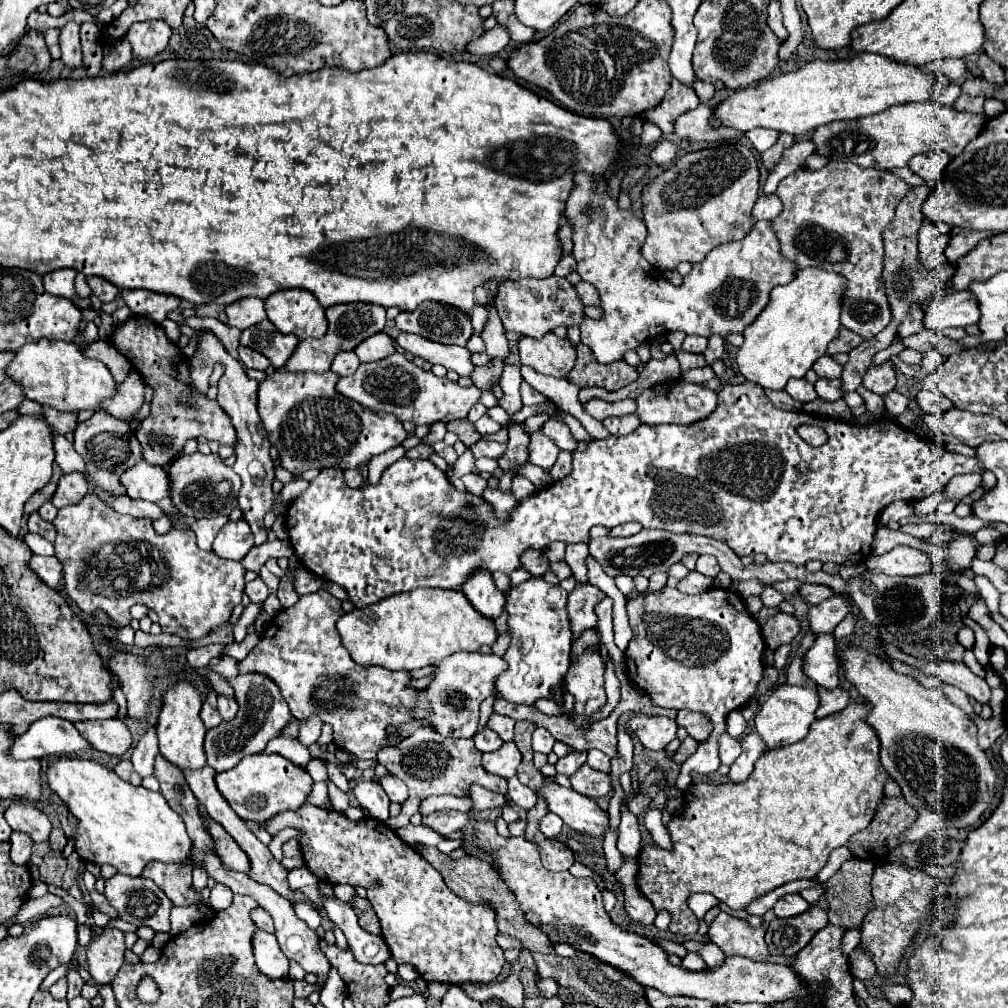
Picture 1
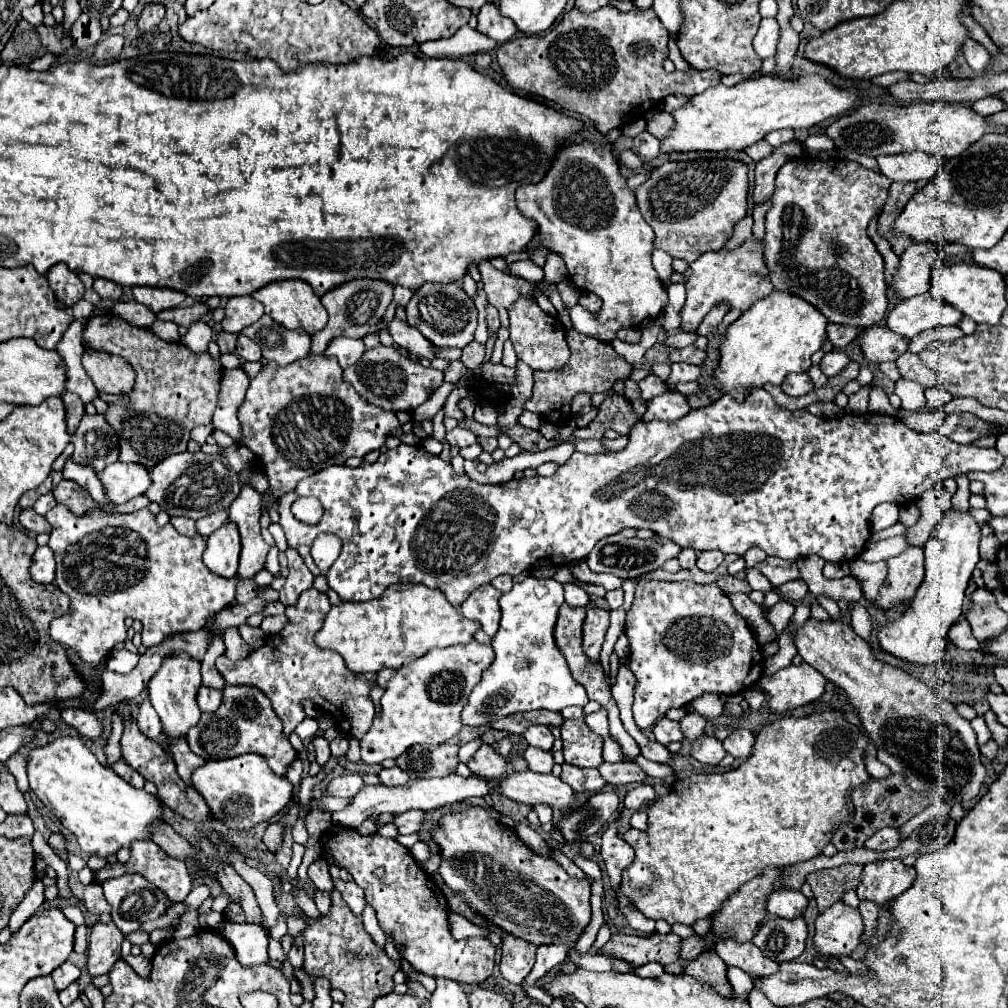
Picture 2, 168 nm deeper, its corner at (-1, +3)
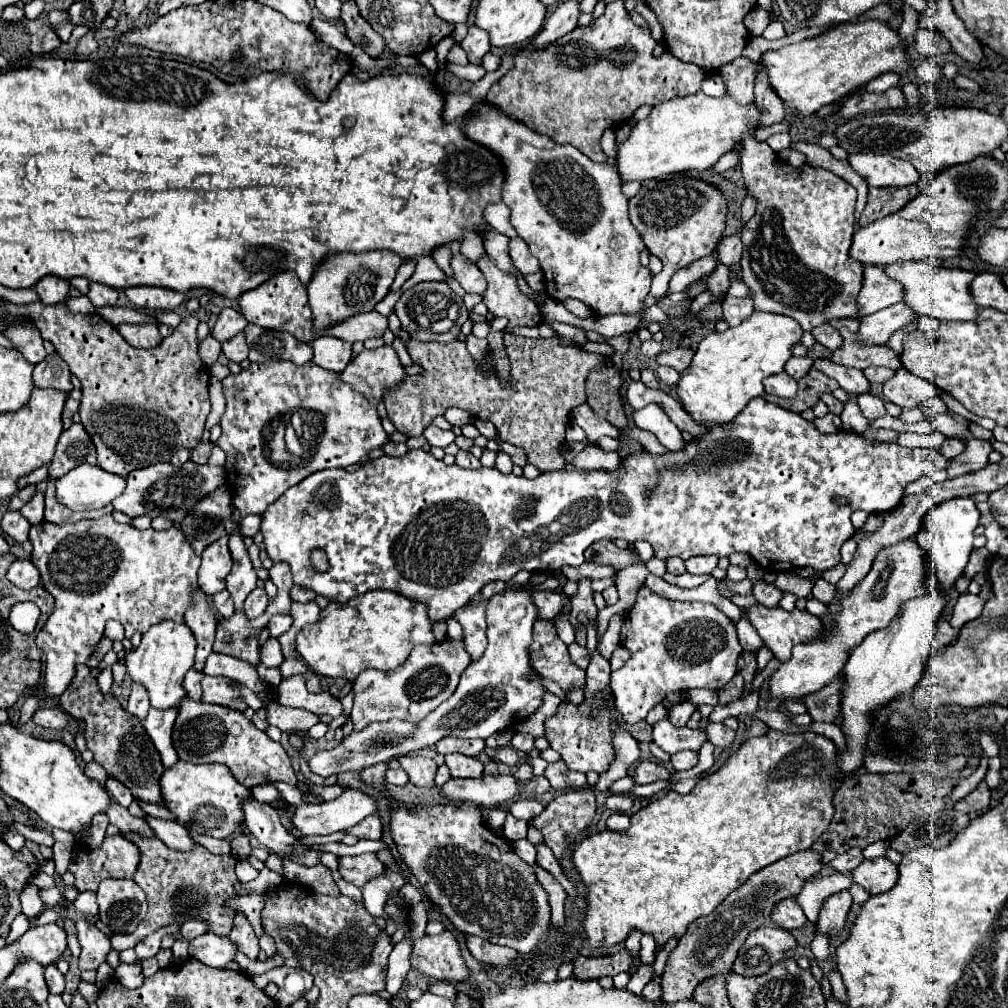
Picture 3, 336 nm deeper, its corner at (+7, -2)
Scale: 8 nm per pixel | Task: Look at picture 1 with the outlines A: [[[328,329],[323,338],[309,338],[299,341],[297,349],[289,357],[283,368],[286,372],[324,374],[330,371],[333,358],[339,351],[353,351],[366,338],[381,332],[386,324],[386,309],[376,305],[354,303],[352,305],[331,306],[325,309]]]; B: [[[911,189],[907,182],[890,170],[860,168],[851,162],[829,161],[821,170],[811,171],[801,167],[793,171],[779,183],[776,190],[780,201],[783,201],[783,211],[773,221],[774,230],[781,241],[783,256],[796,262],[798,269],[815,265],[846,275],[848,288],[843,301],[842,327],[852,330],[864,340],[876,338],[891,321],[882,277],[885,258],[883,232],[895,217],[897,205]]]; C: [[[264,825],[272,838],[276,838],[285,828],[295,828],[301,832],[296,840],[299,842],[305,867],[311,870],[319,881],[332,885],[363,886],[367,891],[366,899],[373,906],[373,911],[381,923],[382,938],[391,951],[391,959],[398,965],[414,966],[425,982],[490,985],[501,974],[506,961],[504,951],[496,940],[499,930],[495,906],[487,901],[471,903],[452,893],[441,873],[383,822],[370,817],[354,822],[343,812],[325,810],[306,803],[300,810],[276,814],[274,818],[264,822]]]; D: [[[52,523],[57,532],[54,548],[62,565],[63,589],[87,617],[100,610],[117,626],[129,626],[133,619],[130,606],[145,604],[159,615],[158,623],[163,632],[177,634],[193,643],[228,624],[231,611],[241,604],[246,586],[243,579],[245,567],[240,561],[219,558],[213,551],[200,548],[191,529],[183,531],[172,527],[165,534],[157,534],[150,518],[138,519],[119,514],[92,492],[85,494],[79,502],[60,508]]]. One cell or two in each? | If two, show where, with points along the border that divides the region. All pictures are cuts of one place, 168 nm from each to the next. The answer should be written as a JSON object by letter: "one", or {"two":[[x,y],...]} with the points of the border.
{"A":"one","B":"one","C":"one","D":"one"}

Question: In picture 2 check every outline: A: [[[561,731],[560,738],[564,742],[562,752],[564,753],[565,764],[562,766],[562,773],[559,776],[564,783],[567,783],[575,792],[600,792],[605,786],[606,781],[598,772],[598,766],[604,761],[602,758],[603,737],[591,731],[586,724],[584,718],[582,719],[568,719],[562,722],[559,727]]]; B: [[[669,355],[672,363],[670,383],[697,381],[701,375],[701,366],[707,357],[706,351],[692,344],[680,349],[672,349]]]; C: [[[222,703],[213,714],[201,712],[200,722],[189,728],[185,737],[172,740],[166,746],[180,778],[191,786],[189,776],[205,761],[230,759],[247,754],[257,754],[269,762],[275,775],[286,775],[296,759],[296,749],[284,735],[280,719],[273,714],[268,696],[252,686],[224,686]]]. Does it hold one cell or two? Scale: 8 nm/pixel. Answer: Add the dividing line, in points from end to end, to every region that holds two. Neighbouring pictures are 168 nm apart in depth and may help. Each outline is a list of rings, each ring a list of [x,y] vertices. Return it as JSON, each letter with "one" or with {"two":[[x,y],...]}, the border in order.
{"A":{"two":[[565,764],[581,766],[597,768]]},"B":{"two":[[672,363],[674,361],[683,361],[700,366]]},"C":{"two":[[184,737],[189,748],[205,760]]}}

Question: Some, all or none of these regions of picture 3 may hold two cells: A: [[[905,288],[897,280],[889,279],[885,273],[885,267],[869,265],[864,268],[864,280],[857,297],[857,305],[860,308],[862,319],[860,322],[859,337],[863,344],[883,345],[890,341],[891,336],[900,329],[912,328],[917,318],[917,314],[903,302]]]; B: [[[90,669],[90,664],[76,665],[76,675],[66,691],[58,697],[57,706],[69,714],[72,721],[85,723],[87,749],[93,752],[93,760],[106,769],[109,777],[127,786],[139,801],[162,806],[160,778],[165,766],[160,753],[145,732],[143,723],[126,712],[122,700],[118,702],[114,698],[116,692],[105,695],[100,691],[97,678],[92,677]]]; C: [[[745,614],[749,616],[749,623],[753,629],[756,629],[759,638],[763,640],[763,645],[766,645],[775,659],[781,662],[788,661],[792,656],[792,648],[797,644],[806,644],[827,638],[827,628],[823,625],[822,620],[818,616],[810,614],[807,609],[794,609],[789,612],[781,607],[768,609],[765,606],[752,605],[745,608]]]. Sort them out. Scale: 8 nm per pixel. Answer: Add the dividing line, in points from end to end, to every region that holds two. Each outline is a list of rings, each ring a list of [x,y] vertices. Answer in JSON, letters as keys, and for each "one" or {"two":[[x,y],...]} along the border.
{"A":{"two":[[902,302],[888,305],[863,317]]},"B":"one","C":"one"}

